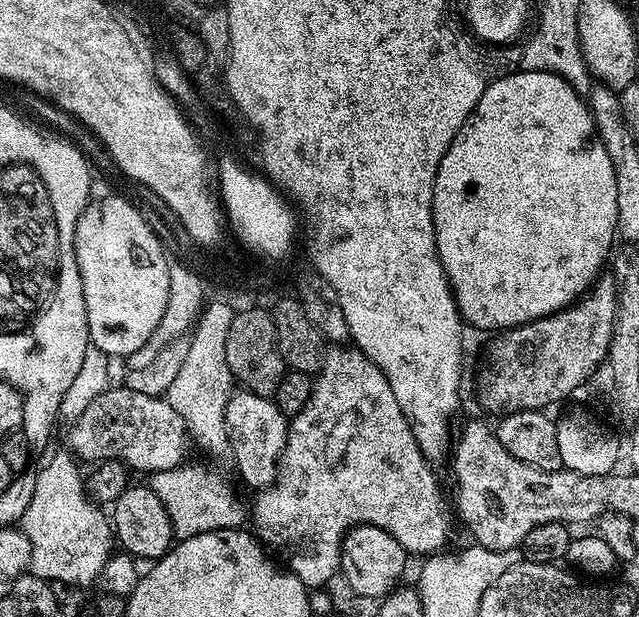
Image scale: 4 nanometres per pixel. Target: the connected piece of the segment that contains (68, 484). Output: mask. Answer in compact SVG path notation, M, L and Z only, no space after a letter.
M65 450L54 453L38 468L34 499L22 521L22 530L30 542L31 575L40 576L56 586L99 581L110 552L108 547L114 544L113 521L107 515L104 517L105 509L88 496L79 466L73 453Z

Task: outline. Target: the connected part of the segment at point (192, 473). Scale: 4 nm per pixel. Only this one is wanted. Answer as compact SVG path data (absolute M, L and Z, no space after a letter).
M188 468L184 472L184 480L168 479L172 478L156 478L150 485L162 500L172 523L172 531L180 540L194 538L194 534L206 534L219 528L239 528L245 523L245 511L243 514L239 502L232 497L231 490L214 473L207 472L204 468Z

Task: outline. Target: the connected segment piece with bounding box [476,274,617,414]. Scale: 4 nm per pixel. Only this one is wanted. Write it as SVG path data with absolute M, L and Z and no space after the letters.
M601 274L576 303L562 311L493 335L496 337L488 344L488 353L480 364L480 377L476 380L481 402L492 412L507 414L544 410L547 404L567 401L571 392L586 383L592 372L609 359L616 295L615 277Z

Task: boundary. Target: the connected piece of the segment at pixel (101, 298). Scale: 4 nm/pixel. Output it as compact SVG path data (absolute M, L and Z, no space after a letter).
M120 194L91 201L76 223L74 250L82 278L82 294L86 298L86 322L91 347L102 350L109 358L127 358L136 350L141 350L142 346L150 343L156 331L161 331L170 294L170 260L164 257L164 248L155 230L148 225L147 218L130 201L123 200Z

